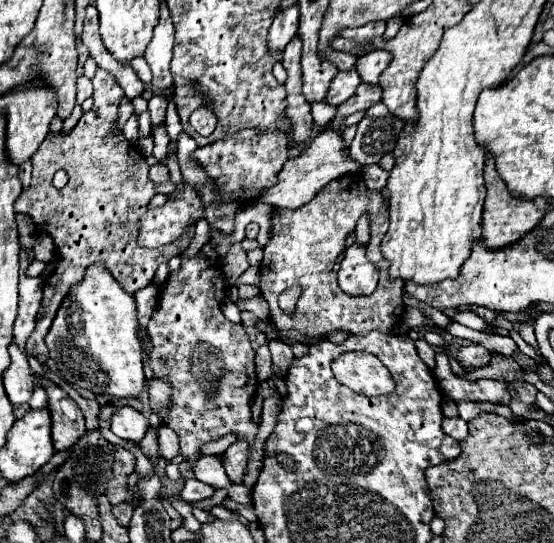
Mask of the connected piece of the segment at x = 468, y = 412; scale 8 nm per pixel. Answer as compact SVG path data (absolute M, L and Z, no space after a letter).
M464 401L464 403L456 403L458 405L458 415L460 415L460 419L464 419L464 421L470 421L474 415L480 415L480 413L490 413L490 409L494 409L494 413L498 413L498 415L504 415L504 417L512 417L512 411L510 411L510 407L504 407L504 411L502 411L502 407L500 405L490 405L490 403L478 403L478 405L474 405L472 401Z

